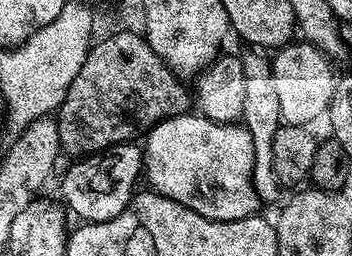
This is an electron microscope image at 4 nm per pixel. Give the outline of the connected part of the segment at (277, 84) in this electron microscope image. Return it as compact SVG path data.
M301 39L277 50L273 57L274 66L270 69L270 77L274 80L274 97L278 100L276 112L279 118L287 125L304 126L309 126L310 121L316 120L317 117L325 118L332 103L332 95L336 84L336 72L334 73L333 67L330 66L333 65L331 58L324 56L315 45L310 45Z

